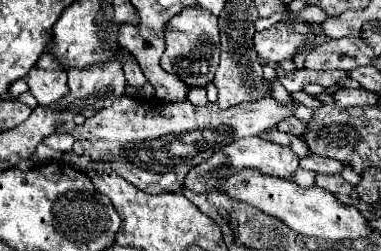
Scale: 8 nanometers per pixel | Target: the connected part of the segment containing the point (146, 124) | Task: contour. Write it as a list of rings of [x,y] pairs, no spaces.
[[[122,96],[110,108],[88,118],[86,124],[76,126],[70,134],[74,136],[74,152],[78,156],[86,154],[94,162],[110,162],[112,170],[136,188],[144,192],[180,192],[190,168],[196,168],[218,148],[234,140],[274,128],[286,116],[292,116],[292,108],[280,106],[272,96],[228,110],[222,110],[218,104],[194,106],[188,100],[142,102]]]

